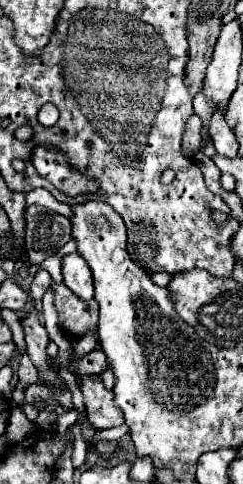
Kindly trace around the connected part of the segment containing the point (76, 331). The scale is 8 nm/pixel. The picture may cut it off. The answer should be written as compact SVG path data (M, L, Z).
M55 285L55 309L59 313L59 329L69 337L81 337L87 331L97 331L99 305L96 301L81 301L65 285Z

